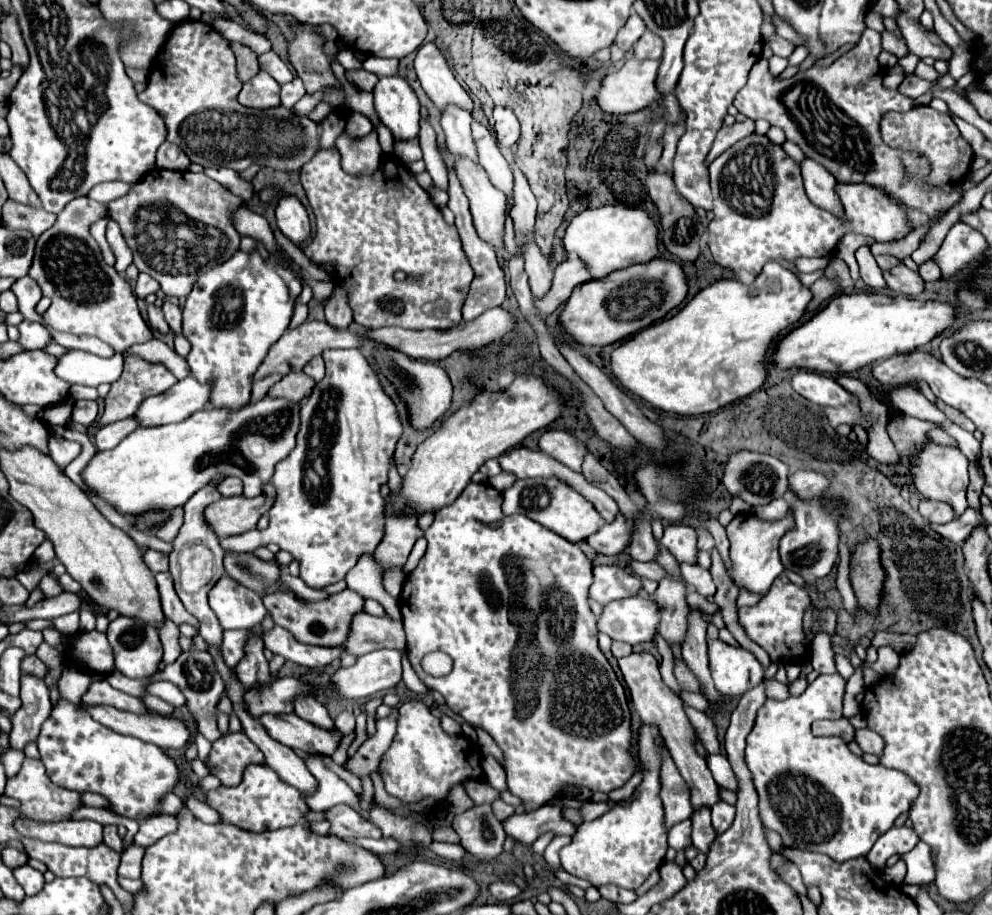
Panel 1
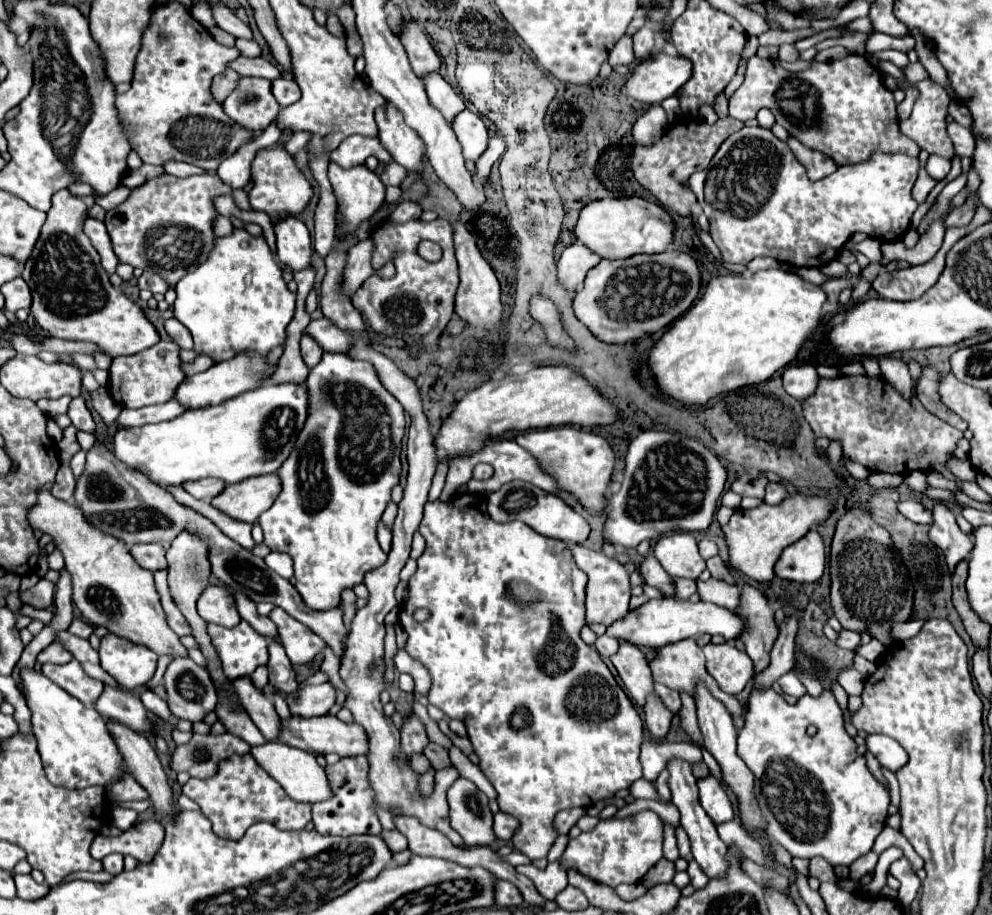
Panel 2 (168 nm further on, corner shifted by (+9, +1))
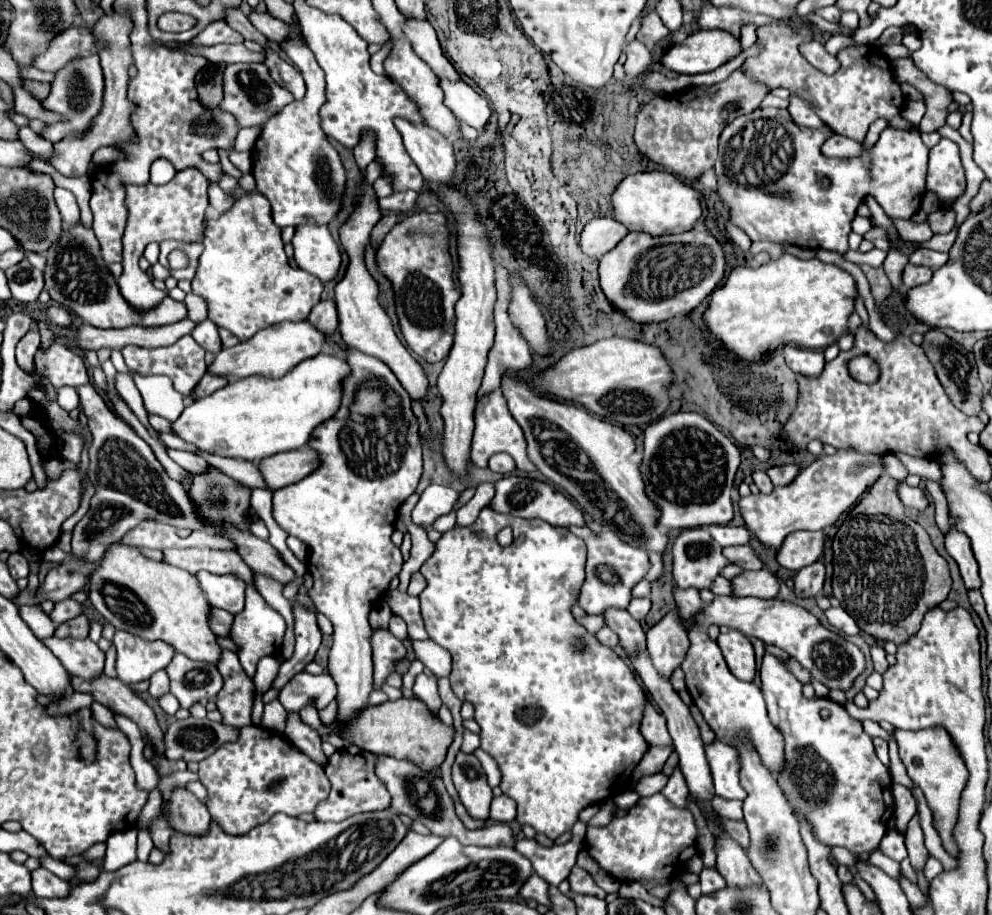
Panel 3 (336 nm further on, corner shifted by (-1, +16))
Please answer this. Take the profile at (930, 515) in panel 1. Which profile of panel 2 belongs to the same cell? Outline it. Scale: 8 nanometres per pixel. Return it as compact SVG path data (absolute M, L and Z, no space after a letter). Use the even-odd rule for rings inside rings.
M903 501L903 503L899 503L899 511L901 511L907 519L911 519L913 523L927 523L927 525L933 523L931 511L925 509L925 507L923 507L921 503L917 503L917 501Z

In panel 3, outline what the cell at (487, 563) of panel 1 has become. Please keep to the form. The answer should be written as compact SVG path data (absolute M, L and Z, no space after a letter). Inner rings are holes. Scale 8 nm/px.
M483 508L477 522L445 532L441 540L435 544L433 556L421 566L421 574L427 578L427 588L421 592L421 614L425 620L425 628L439 646L443 646L453 656L453 670L451 670L451 688L461 698L475 706L475 722L481 726L481 748L491 754L501 772L503 782L501 790L517 804L517 822L529 824L537 832L547 834L551 840L561 836L563 832L571 830L577 822L577 814L591 806L605 802L607 798L613 798L615 794L629 788L633 768L639 764L643 754L649 750L649 744L643 740L639 732L639 720L643 718L643 704L647 700L641 684L637 682L631 668L621 660L611 648L599 644L593 634L589 634L585 628L577 624L577 620L571 614L571 606L575 604L575 596L579 594L579 588L585 580L585 558L587 558L587 546L581 538L571 534L567 528L555 528L551 524L543 524L543 520L515 520L515 516L503 516L491 508ZM509 526L513 530L513 544L501 546L497 542L497 532Z

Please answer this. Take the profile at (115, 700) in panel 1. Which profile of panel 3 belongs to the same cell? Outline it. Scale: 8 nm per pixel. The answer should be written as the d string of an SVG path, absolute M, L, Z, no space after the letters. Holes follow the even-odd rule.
M45 638L43 644L59 658L69 674L77 674L81 678L95 678L103 672L105 654L99 650L95 642L89 638L73 640L73 638Z

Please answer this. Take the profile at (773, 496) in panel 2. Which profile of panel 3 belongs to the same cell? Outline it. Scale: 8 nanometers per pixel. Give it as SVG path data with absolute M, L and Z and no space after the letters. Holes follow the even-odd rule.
M783 464L783 466L775 466L775 468L769 468L767 474L771 478L771 482L775 486L787 486L789 482L795 480L795 476L799 474L799 464Z

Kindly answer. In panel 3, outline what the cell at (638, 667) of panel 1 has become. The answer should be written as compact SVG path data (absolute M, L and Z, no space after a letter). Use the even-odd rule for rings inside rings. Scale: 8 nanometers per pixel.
M607 608L603 612L605 626L609 626L617 636L623 648L645 648L645 632L641 624L621 608Z

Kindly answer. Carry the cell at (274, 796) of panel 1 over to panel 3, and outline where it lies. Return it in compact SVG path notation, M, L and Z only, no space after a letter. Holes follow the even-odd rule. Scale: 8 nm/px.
M245 726L239 730L239 738L235 742L227 742L217 748L215 754L207 756L199 762L199 780L207 788L207 808L217 826L221 826L231 836L247 834L251 828L265 824L273 814L283 812L287 816L299 816L305 812L313 812L321 800L327 798L329 780L309 756L305 756L285 734L277 734L273 730L261 726Z

